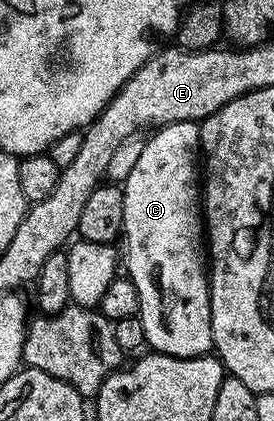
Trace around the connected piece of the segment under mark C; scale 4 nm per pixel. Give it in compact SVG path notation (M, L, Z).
M179 121L169 125L159 126L145 140L142 155L138 155L138 163L134 163L134 171L122 182L124 190L124 232L123 244L128 244L127 276L131 277L134 287L138 287L140 300L139 317L142 327L146 327L146 345L149 350L165 353L171 357L203 357L213 352L212 328L210 327L210 295L208 294L209 270L206 268L206 226L202 212L202 173L198 166L201 164L200 126L194 121Z

